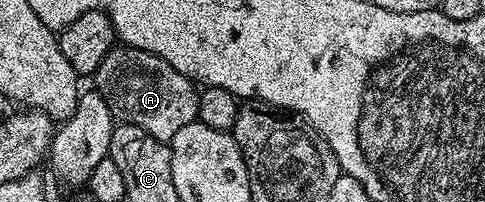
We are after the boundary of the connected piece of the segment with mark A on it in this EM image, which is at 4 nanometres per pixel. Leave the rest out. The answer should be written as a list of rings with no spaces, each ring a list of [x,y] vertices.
[[[126,46],[112,47],[93,74],[94,91],[109,106],[112,117],[120,124],[141,126],[153,138],[170,142],[181,126],[189,126],[199,119],[199,93],[194,80],[173,70],[157,54]]]

